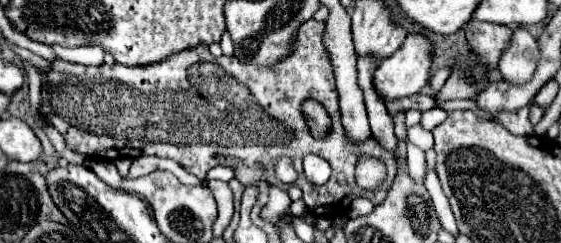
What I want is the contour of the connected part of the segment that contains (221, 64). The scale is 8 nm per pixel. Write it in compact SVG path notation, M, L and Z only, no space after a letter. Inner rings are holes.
M308 20L306 24L302 24L296 34L296 42L298 44L294 48L294 54L290 58L286 58L284 62L276 64L274 68L262 68L262 66L254 66L254 64L244 66L234 56L214 58L210 54L210 50L204 48L202 44L198 48L182 50L182 52L170 56L170 60L164 60L154 66L144 66L144 68L130 68L130 66L116 64L110 68L104 66L106 70L102 70L100 66L82 66L82 64L56 60L56 62L52 62L52 68L48 72L48 76L50 76L48 84L42 86L40 112L52 126L56 126L62 132L62 136L66 138L66 144L84 156L114 160L116 156L138 158L144 154L148 154L148 156L154 154L154 156L164 156L164 158L176 160L186 172L204 180L206 172L210 168L214 168L214 156L226 154L226 156L230 156L230 160L222 162L222 164L232 166L236 172L236 178L242 184L248 184L252 180L274 182L276 178L272 174L272 160L276 156L288 156L288 158L292 158L294 168L298 170L298 180L294 182L294 186L298 186L302 190L302 200L306 202L308 210L314 216L332 218L332 216L344 214L350 208L350 202L356 200L358 196L368 198L375 206L381 204L395 180L397 163L391 152L378 146L374 136L370 136L370 140L366 140L366 144L350 144L350 140L346 140L346 132L342 132L342 124L340 124L339 96L336 84L334 84L334 66L330 64L330 54L324 50L324 22ZM106 92L110 92L108 114L98 114L92 120L92 116L86 114L88 96L106 94ZM306 100L316 100L318 104L322 104L326 108L328 116L332 118L332 128L324 138L314 138L308 130L306 116L302 110L302 104ZM308 152L314 152L314 154L326 158L332 166L332 176L324 186L310 184L304 176L302 156ZM360 154L378 156L380 160L384 160L387 176L380 188L364 191L356 186L354 166L356 166L356 158ZM258 164L268 166L266 172L258 170Z

